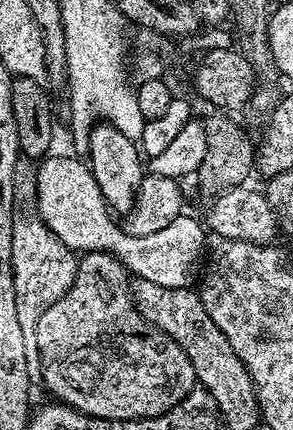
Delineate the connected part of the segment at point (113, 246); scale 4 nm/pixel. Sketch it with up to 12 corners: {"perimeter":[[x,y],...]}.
{"perimeter":[[46,156],[37,208],[74,253],[136,278],[193,287],[208,232],[183,213],[131,235],[84,160]]}

